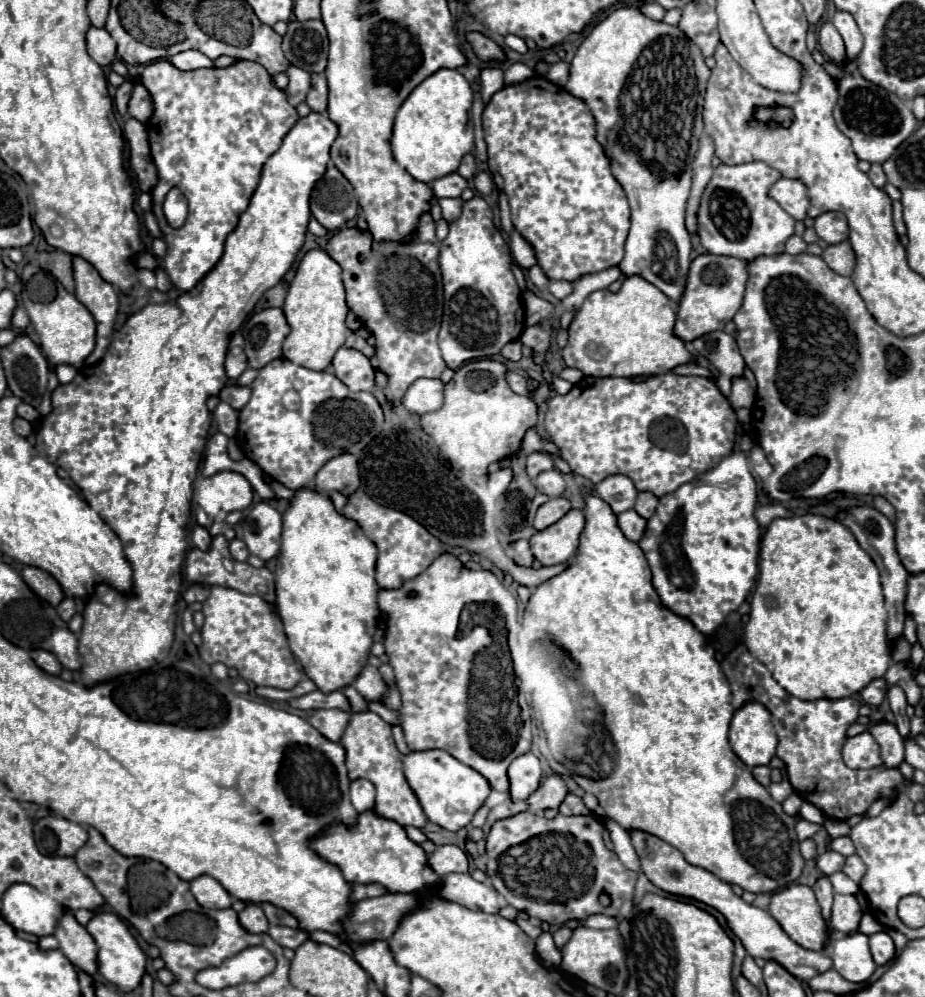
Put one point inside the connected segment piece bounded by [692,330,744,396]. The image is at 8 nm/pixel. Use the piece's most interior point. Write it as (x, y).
(720, 348)

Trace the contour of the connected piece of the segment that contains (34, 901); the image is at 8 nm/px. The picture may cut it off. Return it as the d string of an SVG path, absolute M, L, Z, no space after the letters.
M12 884L2 896L2 914L16 930L42 938L54 934L64 908L30 884Z

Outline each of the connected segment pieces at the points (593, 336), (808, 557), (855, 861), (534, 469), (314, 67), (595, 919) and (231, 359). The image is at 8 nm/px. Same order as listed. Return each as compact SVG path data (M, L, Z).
M640 276L624 278L622 288L614 294L610 290L596 290L592 292L582 308L578 310L576 318L572 320L568 328L568 344L562 350L564 362L570 368L580 368L586 376L654 376L654 374L666 374L674 370L676 366L696 362L694 354L686 348L684 340L680 340L674 334L676 324L676 304L664 296L656 286L646 282Z
M816 514L776 518L760 544L760 576L750 608L744 634L748 652L772 672L784 690L800 700L850 698L872 680L882 678L890 666L880 574L842 522Z
M854 854L854 856L848 856L842 872L844 872L846 876L850 876L854 882L860 882L860 880L864 878L864 874L866 874L866 864L864 864L856 854Z
M534 452L534 454L528 456L528 476L530 478L536 478L540 472L552 470L552 468L554 468L552 456L542 454L542 452Z
M320 20L288 22L288 32L282 42L282 50L290 64L322 74L328 58L328 36Z
M594 914L594 916L588 916L586 918L586 926L588 928L616 928L618 926L618 922L614 920L614 918L610 918L610 916L604 916L604 914Z
M228 352L228 356L226 356L226 374L232 380L236 380L246 368L248 368L248 362L246 362L246 354L244 352L238 352L238 354Z

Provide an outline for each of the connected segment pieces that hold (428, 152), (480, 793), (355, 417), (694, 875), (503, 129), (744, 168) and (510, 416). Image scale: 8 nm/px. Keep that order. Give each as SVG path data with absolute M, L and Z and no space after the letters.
M442 68L418 84L396 114L392 134L392 154L416 180L432 182L458 170L460 160L474 148L470 128L472 88L458 70Z
M444 750L410 752L408 756L404 756L404 776L414 790L426 818L446 830L460 830L468 826L476 810L490 794L490 784L482 774L458 762Z
M278 358L266 364L252 382L252 398L240 410L240 426L236 442L244 456L256 462L264 474L284 484L290 490L300 490L312 484L316 472L338 454L358 454L362 448L382 432L384 414L378 400L370 392L352 392L330 372L314 372Z
M630 832L632 838L632 846L636 848L636 854L640 856L642 862L642 872L646 874L646 878L658 886L660 890L672 894L672 896L684 896L684 898L692 898L696 902L702 902L706 906L716 908L724 918L728 928L740 938L742 946L746 948L746 952L752 958L764 958L764 960L774 960L778 962L782 968L790 970L790 974L794 974L798 980L810 980L816 974L822 974L828 970L830 966L830 956L822 954L822 952L814 952L814 950L806 950L802 946L798 946L784 930L782 926L766 912L760 910L752 904L746 904L740 896L736 896L730 888L730 884L722 882L720 878L716 878L714 874L710 874L704 868L692 866L684 860L682 852L676 850L674 846L666 844L664 840L646 834L646 832Z
M532 76L526 82L520 82L514 86L504 86L502 90L498 90L484 108L482 126L484 126L484 136L486 136L486 144L488 144L488 168L492 174L498 172L504 178L504 194L508 196L508 202L510 202L514 228L534 248L538 266L548 276L548 280L574 282L584 274L592 274L592 272L600 272L600 270L618 266L624 256L624 240L626 240L628 228L630 228L630 208L628 208L628 198L626 198L620 182L610 172L610 160L606 158L602 146L596 140L596 122L594 122L594 116L590 114L590 108L586 106L586 102L582 102L580 98L574 98L570 92L552 84L544 76Z
M748 162L738 166L720 164L702 194L698 210L698 236L702 246L710 254L734 256L746 262L758 256L782 254L786 240L794 234L796 220L768 194L778 178L778 170L764 162Z
M474 360L460 366L446 384L440 410L422 414L422 428L434 438L442 454L472 474L486 474L492 462L514 456L524 432L536 426L536 404L528 396L514 394L506 382L508 368L498 360Z

